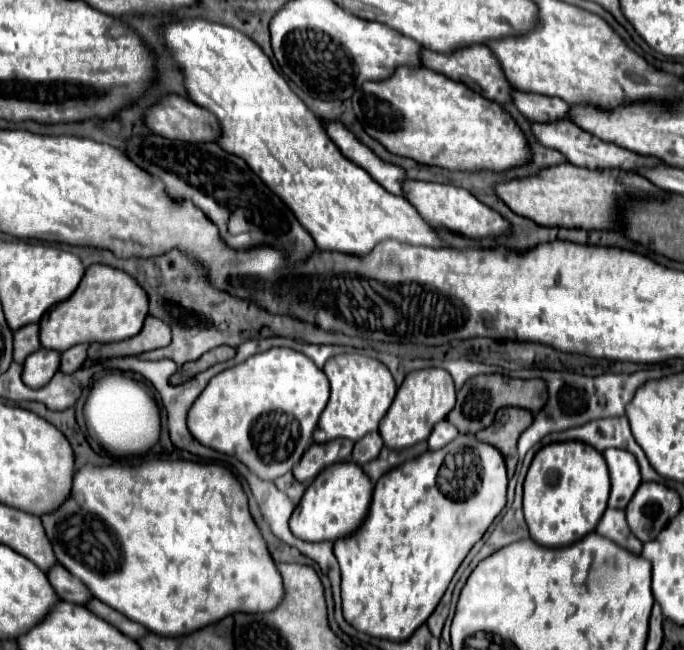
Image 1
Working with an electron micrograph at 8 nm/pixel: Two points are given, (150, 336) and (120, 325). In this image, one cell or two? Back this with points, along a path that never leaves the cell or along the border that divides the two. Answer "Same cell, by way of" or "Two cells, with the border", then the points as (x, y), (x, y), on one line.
Two cells, with the border (90, 346), (93, 343), (119, 342), (137, 336), (142, 331), (144, 322), (146, 321), (146, 318), (149, 315)

